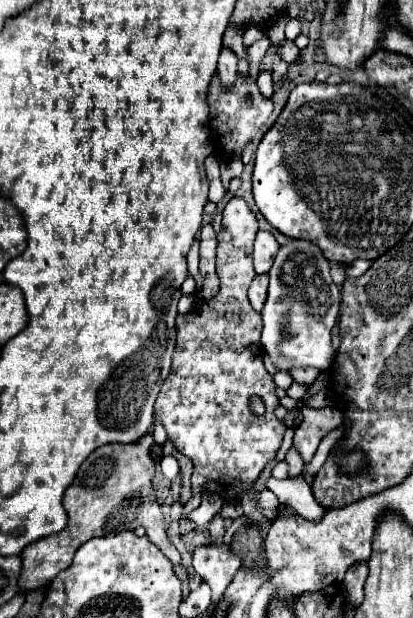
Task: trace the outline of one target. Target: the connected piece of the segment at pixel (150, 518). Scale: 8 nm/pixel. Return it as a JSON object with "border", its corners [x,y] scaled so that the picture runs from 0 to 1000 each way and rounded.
{"border":[[[356,699],[341,712],[317,718],[288,718],[288,715],[249,718],[211,741],[186,773],[157,793],[153,803],[153,819],[167,832],[167,848],[157,851],[157,858],[70,880],[51,896],[61,913],[51,926],[51,958],[119,945],[128,932],[167,919],[186,887],[220,871],[278,867],[298,858],[327,858],[337,851],[351,851],[356,867],[375,874],[380,883],[390,887],[409,883],[409,874],[400,867],[395,832],[385,825],[370,790],[370,770],[380,751],[366,738],[370,718],[375,718],[370,702]]]}

